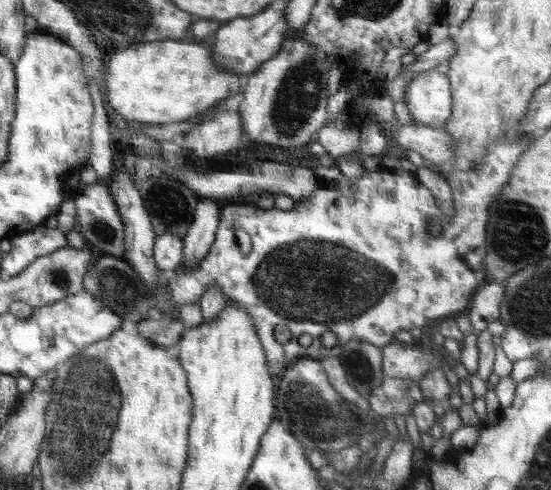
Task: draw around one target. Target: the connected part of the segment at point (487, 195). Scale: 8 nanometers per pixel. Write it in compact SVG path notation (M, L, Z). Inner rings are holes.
M513 137L511 140L503 140L496 146L489 148L487 154L483 157L483 161L481 161L477 167L471 167L467 172L447 168L443 172L443 176L452 191L454 200L453 217L451 217L451 219L443 217L441 209L437 209L437 203L436 200L434 200L433 193L431 193L429 188L425 187L425 184L422 184L421 181L418 180L415 174L404 170L390 172L383 166L380 166L375 172L366 172L359 180L341 176L338 185L337 180L335 180L335 182L329 181L328 183L321 180L324 184L323 188L319 188L317 192L313 192L308 198L303 198L303 200L296 202L292 210L279 210L275 207L271 210L262 210L257 206L248 206L245 202L238 200L236 204L222 211L216 237L207 256L197 266L194 266L194 268L186 268L186 266L184 266L184 268L177 267L177 269L169 273L169 277L166 279L166 289L170 297L170 310L176 308L177 305L193 304L200 301L205 290L209 290L210 286L217 286L217 288L223 292L223 296L226 297L227 303L233 303L238 307L243 307L253 319L257 334L263 345L270 375L276 380L281 372L285 370L286 366L294 364L297 360L321 360L330 355L338 356L341 352L341 347L346 342L349 342L351 338L360 338L361 340L366 340L375 346L383 348L394 339L394 335L398 330L409 330L413 327L421 329L429 320L447 316L447 314L451 314L451 312L463 312L463 310L469 306L470 300L477 289L483 286L488 280L486 268L484 267L484 258L486 255L485 238L487 238L487 236L485 236L485 224L487 224L487 216L489 216L489 214L487 214L489 204L496 199L499 193L501 193L501 189L503 189L507 181L509 181L511 171L513 171L513 168L517 165L517 161L521 159L523 150L527 149L531 139L533 138ZM431 221L437 221L439 227L441 227L441 232L437 236L430 236L429 229L427 229L427 225L431 225ZM238 228L241 228L243 232L247 232L247 236L249 236L249 240L251 240L251 250L249 250L247 254L242 254L237 245L235 234L237 234ZM279 324L281 324L283 328L287 328L292 334L291 339L286 344L281 344L275 340L275 328L277 328ZM327 330L337 336L337 343L331 349L327 349L321 345L321 336L323 336L323 333L327 332ZM303 334L309 334L309 336L313 338L309 347L302 346L298 341L299 336L303 336Z

